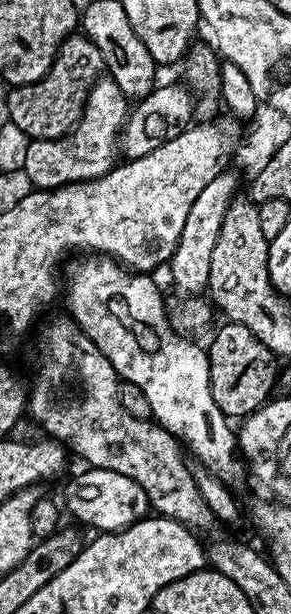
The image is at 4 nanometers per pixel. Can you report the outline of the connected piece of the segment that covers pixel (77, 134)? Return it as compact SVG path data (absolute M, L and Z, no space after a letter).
M110 76L99 77L86 100L82 118L65 137L31 140L21 172L34 189L59 189L77 181L94 181L114 168L120 157L120 134L128 116L128 99Z

